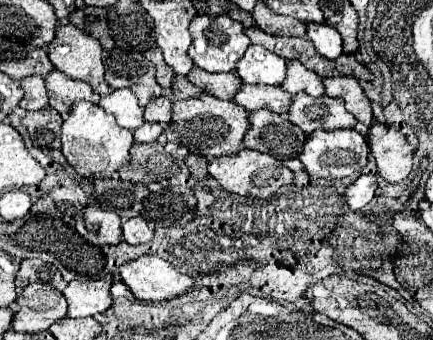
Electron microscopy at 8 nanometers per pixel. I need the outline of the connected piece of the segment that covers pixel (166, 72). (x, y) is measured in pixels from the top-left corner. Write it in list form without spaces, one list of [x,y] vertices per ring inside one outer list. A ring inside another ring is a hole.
[[[153,49],[151,61],[153,61],[155,67],[157,67],[157,83],[163,88],[171,87],[173,81],[175,81],[175,73],[173,73],[171,67],[165,63],[165,59],[163,59],[163,55],[161,55],[159,49]]]

